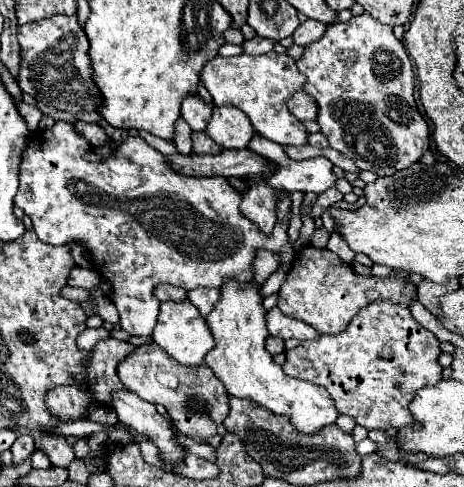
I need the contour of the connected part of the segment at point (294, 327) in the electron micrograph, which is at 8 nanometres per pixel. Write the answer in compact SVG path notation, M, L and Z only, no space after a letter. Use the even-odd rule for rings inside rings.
M277 307L267 311L267 331L273 337L283 337L283 339L295 337L299 341L321 337L319 331L315 331L313 327L307 327L307 323L303 323L303 321L297 321L297 319L283 315Z

